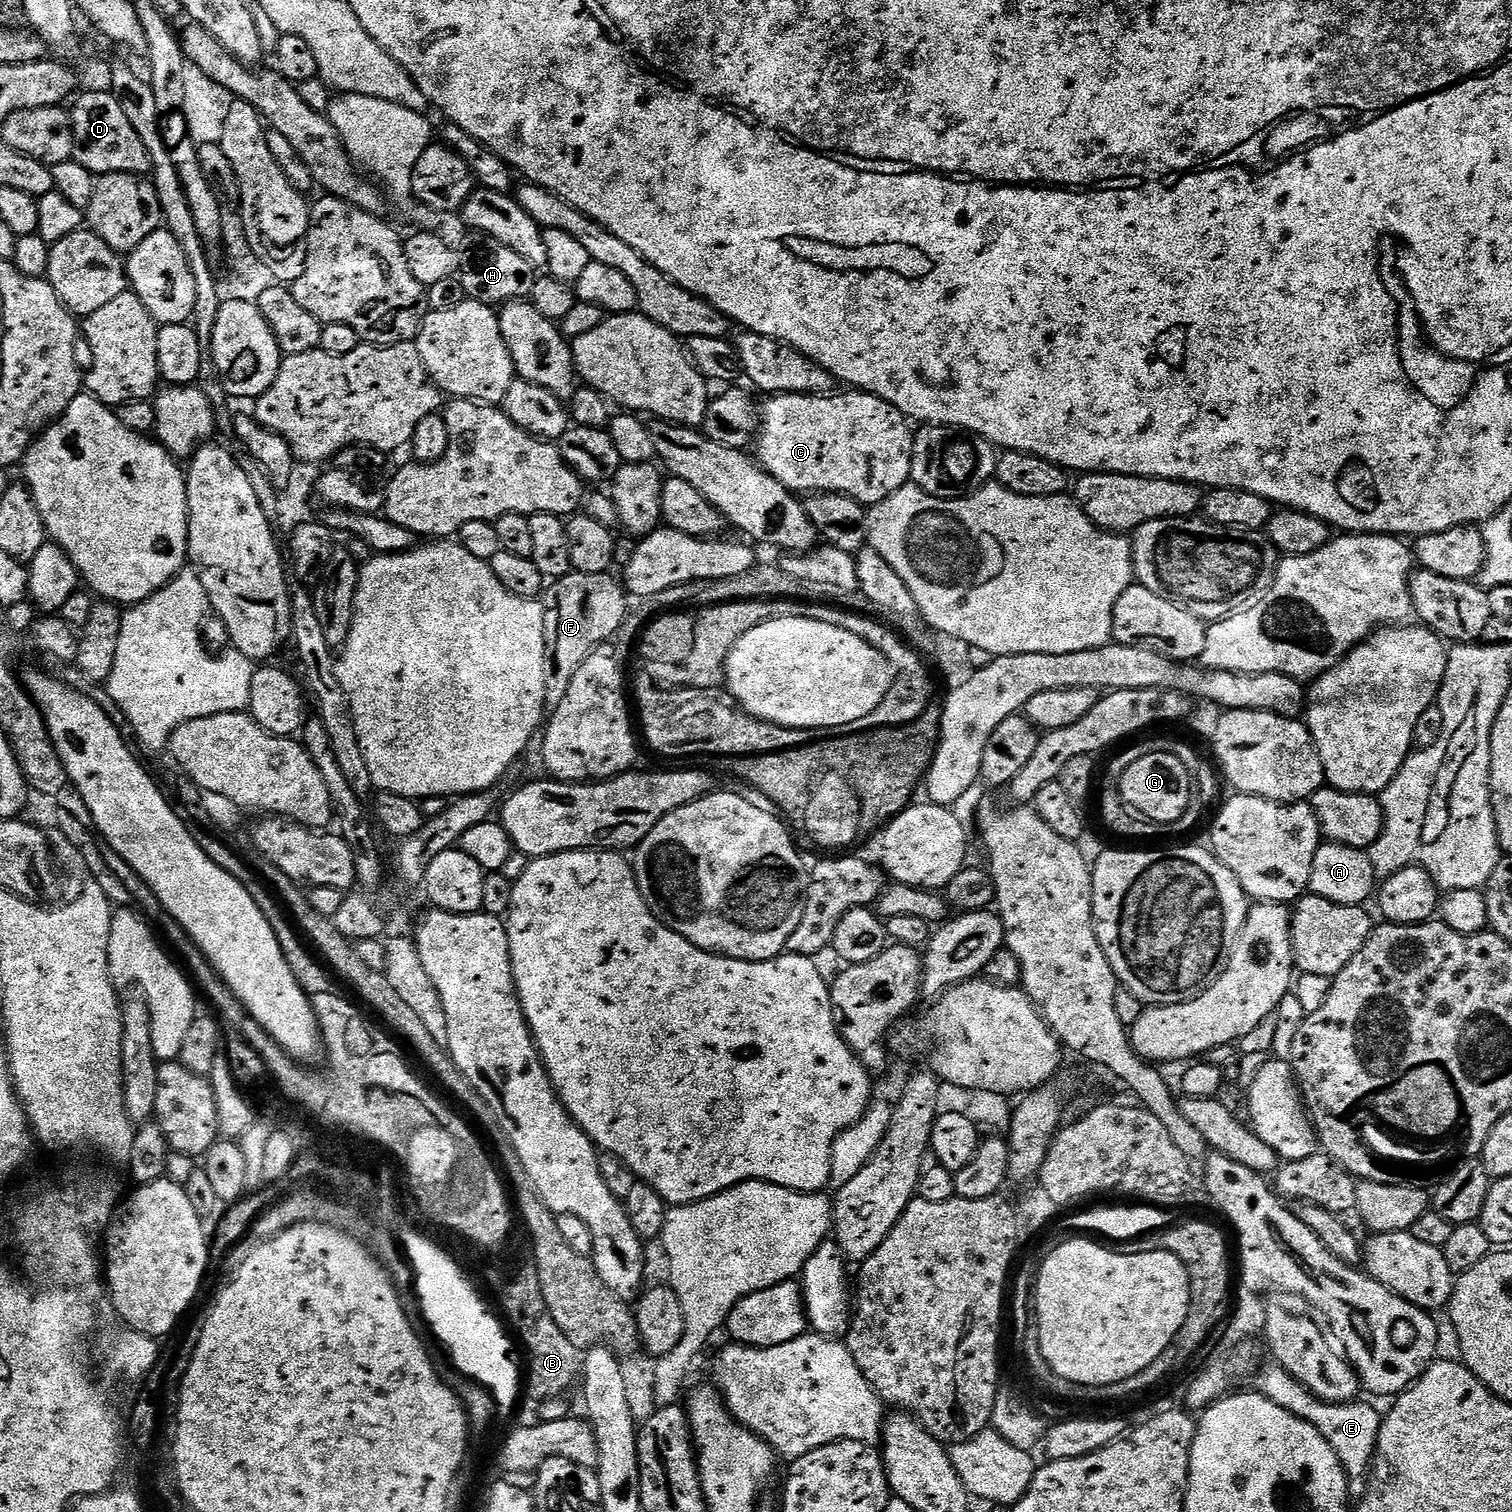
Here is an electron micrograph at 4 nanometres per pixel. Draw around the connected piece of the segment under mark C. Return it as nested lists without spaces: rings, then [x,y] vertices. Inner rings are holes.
[[[842,392],[831,396],[769,395],[762,404],[755,459],[793,494],[839,492],[865,506],[880,504],[909,483],[913,425],[894,405],[870,392]]]

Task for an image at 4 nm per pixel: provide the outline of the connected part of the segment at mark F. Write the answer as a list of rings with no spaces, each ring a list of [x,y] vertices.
[[[571,571],[551,581],[550,587],[543,593],[544,633],[548,643],[548,673],[546,674],[547,707],[558,707],[562,698],[566,698],[566,690],[570,690],[570,682],[574,682],[574,674],[578,674],[578,666],[586,662],[590,653],[601,646],[617,631],[623,629],[625,620],[630,615],[629,593],[623,583],[616,580],[608,572],[582,573]]]

